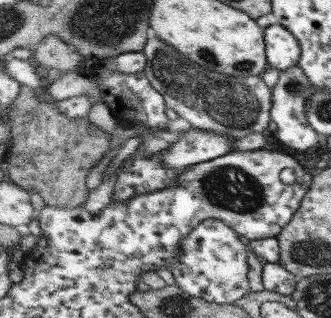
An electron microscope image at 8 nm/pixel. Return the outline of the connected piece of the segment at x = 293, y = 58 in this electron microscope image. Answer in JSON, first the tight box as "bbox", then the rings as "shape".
{"bbox":[265,25,301,70],"shape":[[[269,25],[265,29],[265,42],[268,62],[273,68],[288,70],[301,62],[301,45],[284,25]]]}

